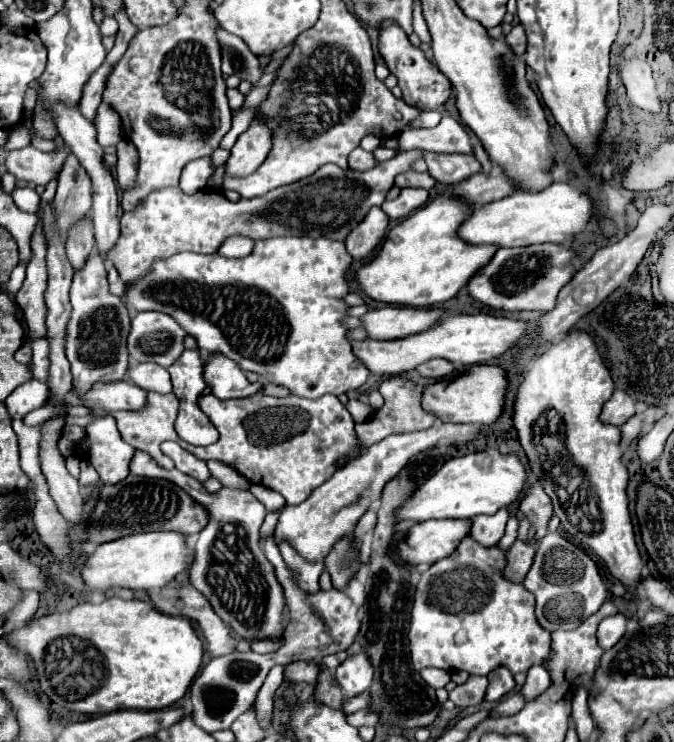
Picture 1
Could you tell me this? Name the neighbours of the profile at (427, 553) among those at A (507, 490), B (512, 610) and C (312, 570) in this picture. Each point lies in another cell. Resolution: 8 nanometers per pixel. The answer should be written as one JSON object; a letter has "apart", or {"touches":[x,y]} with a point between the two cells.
{"A":{"touches":[444,518]},"B":{"touches":[448,555]},"C":"apart"}

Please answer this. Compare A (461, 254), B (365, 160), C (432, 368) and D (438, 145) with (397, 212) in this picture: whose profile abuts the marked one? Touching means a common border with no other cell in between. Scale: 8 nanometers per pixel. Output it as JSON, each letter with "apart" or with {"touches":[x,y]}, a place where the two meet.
{"A":{"touches":[411,212]},"B":"apart","C":"apart","D":"apart"}

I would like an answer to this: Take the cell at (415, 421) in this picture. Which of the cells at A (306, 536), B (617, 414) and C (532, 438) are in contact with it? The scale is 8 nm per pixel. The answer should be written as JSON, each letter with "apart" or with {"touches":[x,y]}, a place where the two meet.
{"A":{"touches":[402,433]},"B":"apart","C":"apart"}

